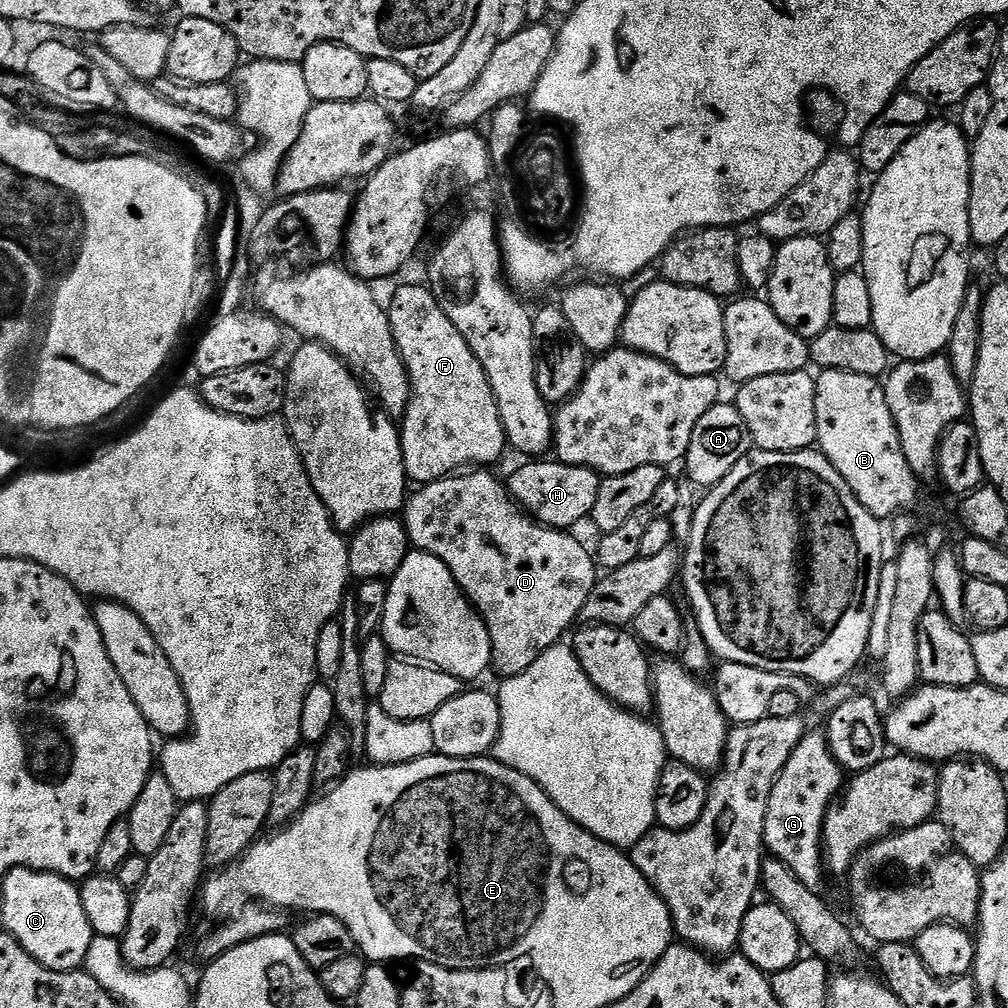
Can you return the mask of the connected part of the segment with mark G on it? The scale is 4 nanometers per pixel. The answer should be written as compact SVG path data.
M808 730L790 754L770 794L764 823L765 849L775 859L781 860L807 888L816 890L821 887L820 879L826 869L822 855L824 819L828 807L841 795L845 784L846 773L832 756L827 735L823 731Z

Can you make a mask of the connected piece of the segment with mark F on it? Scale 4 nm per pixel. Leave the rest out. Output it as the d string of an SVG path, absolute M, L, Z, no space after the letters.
M421 284L402 285L393 294L392 301L387 301L386 311L394 342L412 383L412 397L399 425L404 469L409 481L423 486L451 476L465 466L492 466L488 464L494 463L503 454L506 441L498 402L494 398L494 390L490 390L490 382L486 378L486 370L482 370L482 362L474 358L474 350L470 350L466 338L458 334L458 326L450 322L446 310L442 310L431 287Z

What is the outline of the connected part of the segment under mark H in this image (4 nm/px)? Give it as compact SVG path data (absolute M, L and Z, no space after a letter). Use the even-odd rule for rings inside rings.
M544 458L539 462L524 462L524 465L506 480L506 492L536 523L543 524L546 528L572 530L579 520L587 521L591 517L601 479L600 473L592 468L570 466L552 458Z

